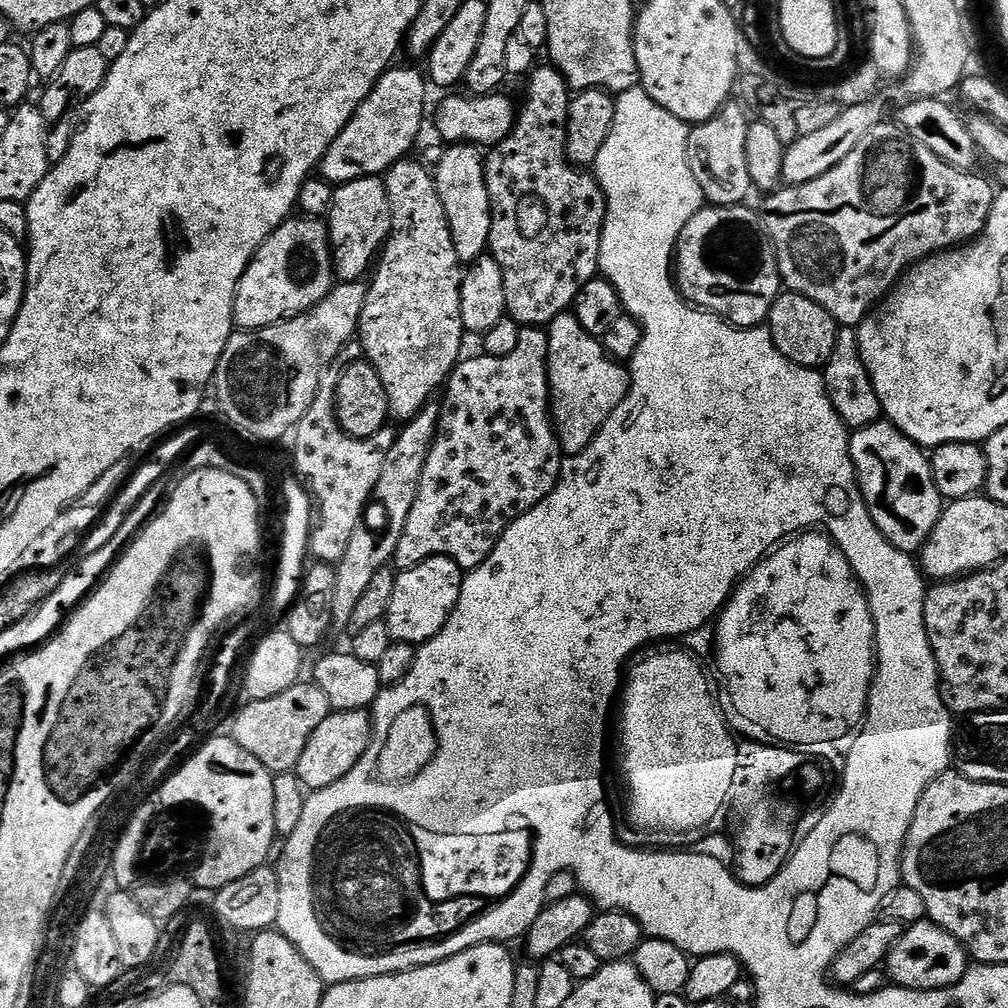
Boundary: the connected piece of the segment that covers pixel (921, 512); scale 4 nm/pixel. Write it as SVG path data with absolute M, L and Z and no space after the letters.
M887 419L857 428L851 433L848 449L856 467L856 480L874 518L874 526L882 530L886 542L909 554L919 553L930 538L946 504L938 486L934 486L931 459L925 449L906 438Z

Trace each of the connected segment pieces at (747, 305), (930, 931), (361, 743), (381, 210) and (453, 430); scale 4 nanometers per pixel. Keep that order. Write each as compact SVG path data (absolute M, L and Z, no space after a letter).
M705 206L686 222L680 231L674 257L674 279L680 295L689 304L713 312L736 328L758 328L767 321L776 297L781 295L782 281L776 265L776 252L768 241L759 215L747 212L747 207L718 208Z
M925 918L909 924L890 950L886 961L888 979L895 987L909 988L915 992L933 992L939 988L953 988L964 979L970 967L967 950L946 930Z
M335 710L328 713L328 717L314 730L310 742L306 742L306 750L302 750L302 758L294 773L305 789L324 788L331 789L337 782L343 780L346 774L350 774L356 768L356 763L363 760L368 754L368 747L372 745L374 737L372 734L372 717L367 711L359 712L350 710L349 712L337 712Z
M367 176L339 185L332 193L332 205L326 223L335 275L344 282L363 281L392 233L390 202L383 179Z
M521 327L518 346L505 357L480 354L473 360L461 359L446 381L443 396L436 437L422 466L414 506L394 557L400 570L418 566L432 556L450 558L461 570L477 568L486 562L508 525L538 506L560 481L562 453L550 415L548 334L543 327Z

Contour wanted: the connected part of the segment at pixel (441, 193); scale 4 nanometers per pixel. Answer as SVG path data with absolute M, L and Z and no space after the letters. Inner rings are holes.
M471 143L453 144L443 149L440 161L434 167L434 179L438 198L446 210L450 226L450 238L454 238L454 250L461 265L470 266L488 252L488 239L492 225L492 203L484 173L485 153Z

